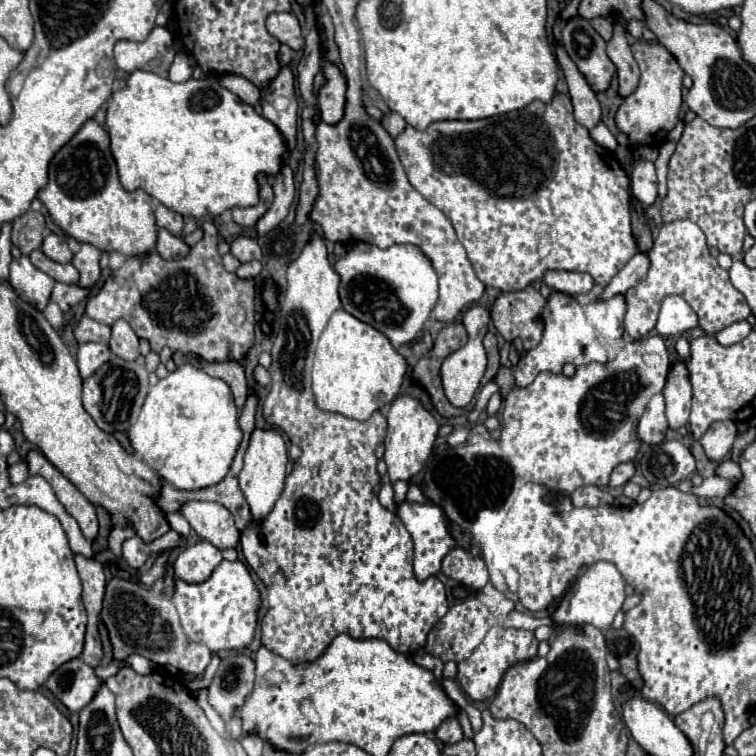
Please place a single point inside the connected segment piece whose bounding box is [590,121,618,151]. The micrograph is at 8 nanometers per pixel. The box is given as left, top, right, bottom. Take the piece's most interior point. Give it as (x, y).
(600, 134)

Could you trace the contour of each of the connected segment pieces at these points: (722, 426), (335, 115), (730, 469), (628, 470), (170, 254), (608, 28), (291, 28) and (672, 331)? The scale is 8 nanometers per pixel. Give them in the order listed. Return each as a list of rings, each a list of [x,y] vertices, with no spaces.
[[[721,420],[717,424],[711,424],[709,430],[705,432],[705,436],[701,436],[701,446],[705,450],[705,454],[719,462],[727,456],[727,452],[731,450],[733,446],[733,440],[737,436],[737,430],[735,430],[735,422],[733,420]]]
[[[323,62],[323,72],[327,76],[327,84],[319,90],[319,110],[321,120],[327,124],[337,124],[345,116],[345,78],[337,66]]]
[[[723,460],[721,464],[717,464],[715,468],[715,474],[721,476],[721,478],[727,478],[731,482],[737,482],[741,478],[741,470],[739,470],[739,464],[733,462],[733,460]]]
[[[633,462],[619,464],[619,466],[613,470],[613,474],[611,474],[609,486],[623,486],[623,484],[627,484],[633,476],[635,476],[635,464],[633,464]]]
[[[159,228],[159,238],[157,238],[157,248],[155,248],[163,258],[171,260],[175,256],[187,256],[189,254],[189,244],[181,236],[173,236],[169,230]]]
[[[593,18],[591,24],[607,42],[611,40],[611,36],[613,36],[613,22],[609,18]]]
[[[279,12],[279,14],[271,14],[267,18],[267,30],[281,42],[287,44],[293,50],[303,50],[305,40],[301,34],[301,26],[299,20],[289,14],[289,12]]]
[[[665,296],[657,318],[657,332],[661,336],[675,336],[697,326],[697,314],[681,296]]]

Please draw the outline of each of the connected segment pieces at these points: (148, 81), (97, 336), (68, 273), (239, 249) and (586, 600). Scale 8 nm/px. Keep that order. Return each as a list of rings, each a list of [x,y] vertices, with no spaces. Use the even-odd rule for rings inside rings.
[[[147,70],[131,72],[125,86],[113,92],[107,106],[105,130],[111,138],[111,152],[123,188],[127,192],[141,188],[169,210],[191,218],[201,218],[209,212],[219,216],[235,206],[255,206],[259,200],[255,176],[259,172],[265,172],[267,176],[277,174],[281,170],[281,158],[287,152],[279,130],[217,80],[191,78],[175,84]]]
[[[83,316],[81,322],[75,328],[75,338],[79,344],[87,344],[87,342],[101,342],[101,344],[109,344],[111,338],[111,326],[101,324],[89,316]]]
[[[33,250],[29,254],[31,262],[45,274],[49,274],[53,280],[57,282],[63,282],[63,284],[73,284],[79,280],[79,272],[73,268],[73,264],[59,264],[59,262],[53,262],[49,260],[41,250]]]
[[[239,236],[231,242],[231,252],[241,260],[241,262],[249,262],[253,258],[261,260],[261,248],[257,244],[255,238],[249,236]]]
[[[595,562],[589,566],[569,588],[569,594],[565,592],[561,604],[551,614],[553,626],[561,628],[565,624],[593,624],[599,630],[607,630],[613,624],[615,614],[621,610],[625,600],[625,580],[621,572],[609,564],[609,562]],[[567,596],[569,596],[569,608],[567,608]]]

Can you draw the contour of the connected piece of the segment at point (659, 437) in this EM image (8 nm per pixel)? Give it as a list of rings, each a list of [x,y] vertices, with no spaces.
[[[657,394],[651,398],[645,414],[639,420],[639,440],[645,444],[661,444],[665,440],[665,432],[667,432],[667,418],[665,418],[665,402],[663,402],[663,394]]]

